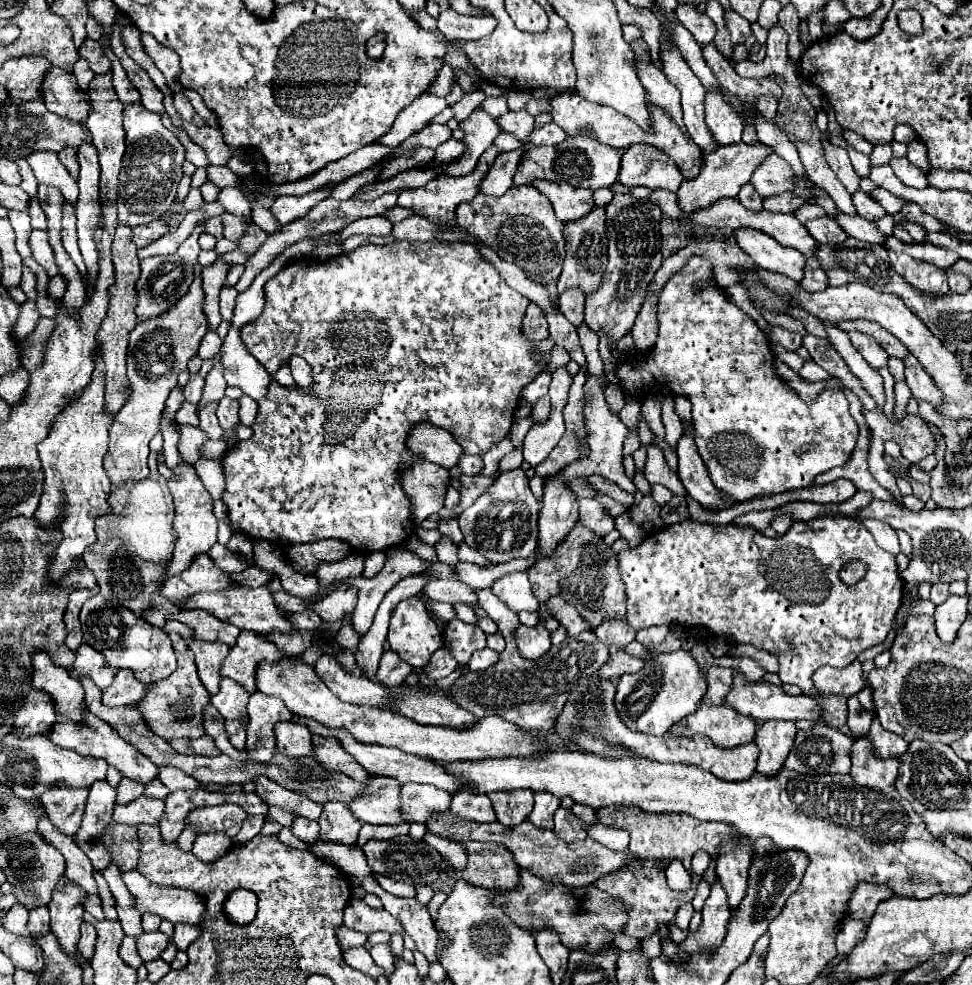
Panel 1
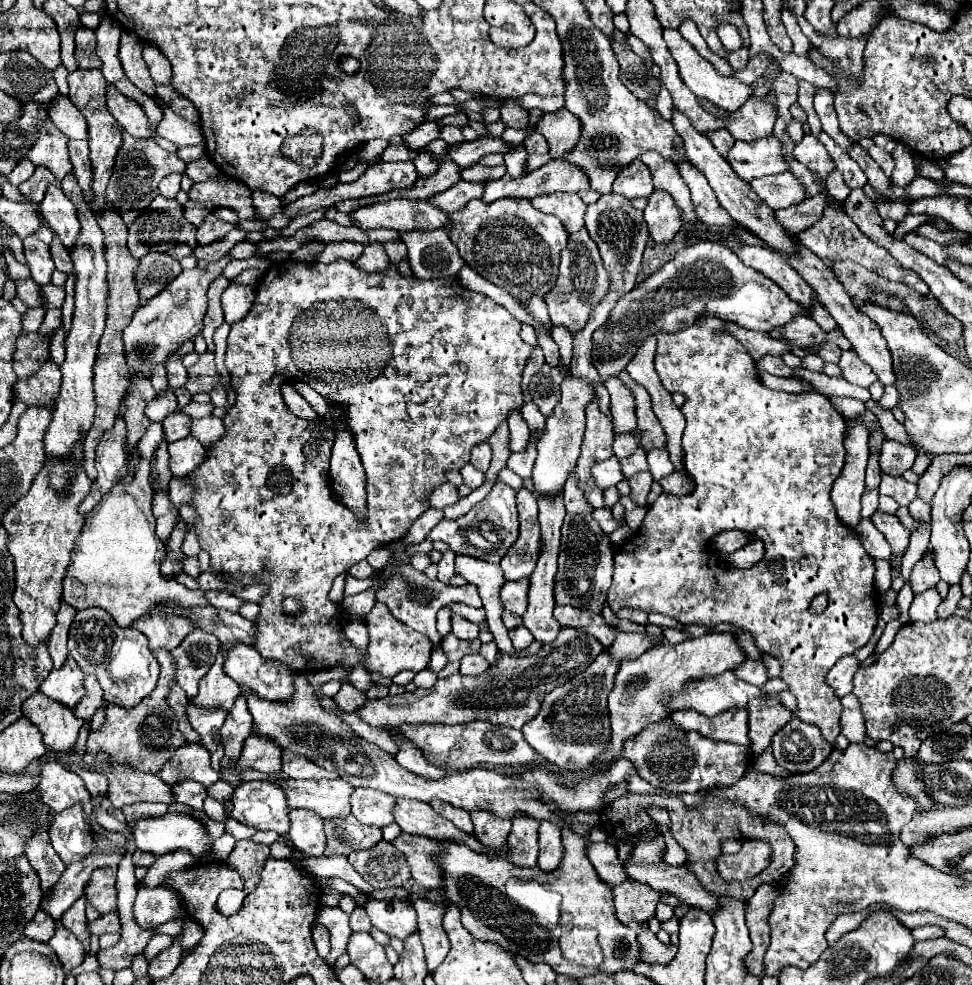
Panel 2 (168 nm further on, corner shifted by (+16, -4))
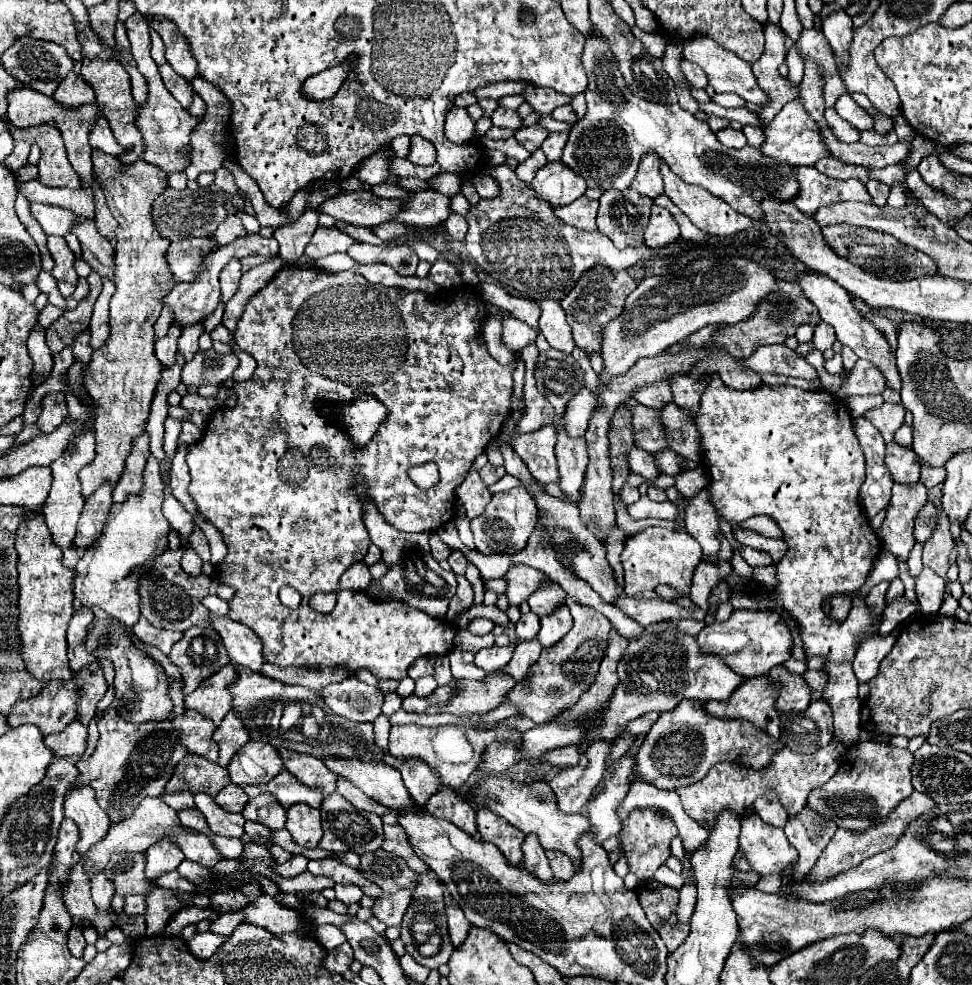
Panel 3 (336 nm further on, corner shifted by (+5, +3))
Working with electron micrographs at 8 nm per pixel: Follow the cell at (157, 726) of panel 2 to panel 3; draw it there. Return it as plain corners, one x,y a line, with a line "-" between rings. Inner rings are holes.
109,707
97,721
101,733
97,749
89,759
81,759
77,763
79,779
75,785
89,785
97,791
99,805
111,817
111,823
131,817
133,809
145,797
161,795
175,765
187,755
187,749
183,749
183,745
179,745
179,737
175,737
171,721
173,715
169,721
131,725
131,721
123,721
123,717
115,713
115,707

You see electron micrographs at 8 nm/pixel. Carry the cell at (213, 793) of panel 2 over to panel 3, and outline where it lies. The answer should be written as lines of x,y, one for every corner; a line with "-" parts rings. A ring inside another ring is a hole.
229,783
229,785
225,785
225,787
219,791
219,795
215,797
215,801
217,801
225,811
241,813
243,807
245,807
245,803
249,801
249,797
247,797
247,793
243,793
243,789
241,789
239,785

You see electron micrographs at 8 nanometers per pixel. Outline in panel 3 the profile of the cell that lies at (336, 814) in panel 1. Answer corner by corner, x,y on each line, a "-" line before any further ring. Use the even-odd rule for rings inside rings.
297,803
287,809
287,825
293,839
303,847
317,847
323,837
323,827
319,821
319,809
305,803

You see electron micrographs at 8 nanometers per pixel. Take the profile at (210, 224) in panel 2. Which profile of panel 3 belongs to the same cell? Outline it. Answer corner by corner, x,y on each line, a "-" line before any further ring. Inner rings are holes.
237,211
235,215
239,215
241,217
241,221
243,221
243,225
245,225
245,229
247,229
247,233
257,233
259,231
259,221
253,217
253,215
249,215
249,213
245,213
245,211

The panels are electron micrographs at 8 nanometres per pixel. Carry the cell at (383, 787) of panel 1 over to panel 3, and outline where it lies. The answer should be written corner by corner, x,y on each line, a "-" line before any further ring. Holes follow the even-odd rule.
285,769
279,775
275,775
269,783
245,785
243,789
249,797
257,797
259,793
265,791
273,793
285,809
289,809
295,803
307,803
311,807
319,807
319,801
323,801
323,793
319,793
319,789
307,789
307,785
299,785
299,781
295,781
295,777
291,777
291,773
287,773

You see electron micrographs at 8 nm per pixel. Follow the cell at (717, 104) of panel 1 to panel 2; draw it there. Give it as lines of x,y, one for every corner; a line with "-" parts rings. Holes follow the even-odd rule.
716,130
712,132
712,136
708,136
708,140
714,144
714,148
720,152
720,156
726,158
728,150
734,146
734,136
728,130

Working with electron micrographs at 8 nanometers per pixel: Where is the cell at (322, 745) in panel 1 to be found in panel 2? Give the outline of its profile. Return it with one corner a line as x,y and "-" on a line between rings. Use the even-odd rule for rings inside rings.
282,752
282,776
294,780
320,780
330,778
330,772
310,764
310,760
304,760
302,756
294,756
294,752

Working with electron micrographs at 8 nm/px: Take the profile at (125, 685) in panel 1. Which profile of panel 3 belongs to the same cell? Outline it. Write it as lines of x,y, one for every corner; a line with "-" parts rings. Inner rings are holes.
93,661
91,665
85,665
79,671
77,673
77,683
79,683
81,691
83,691
81,703
77,707
77,715
79,715
79,719
81,719
83,725
89,725
91,717
95,715
99,699
107,691
107,681
103,677
103,667
99,665
99,661

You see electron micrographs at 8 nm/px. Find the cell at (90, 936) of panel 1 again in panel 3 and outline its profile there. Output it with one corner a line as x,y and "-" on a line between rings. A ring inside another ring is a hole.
73,925
73,927
69,929
69,951
71,951
71,955
83,957
85,945
87,945
87,943
85,943
85,937
83,937
83,929
77,927
77,925

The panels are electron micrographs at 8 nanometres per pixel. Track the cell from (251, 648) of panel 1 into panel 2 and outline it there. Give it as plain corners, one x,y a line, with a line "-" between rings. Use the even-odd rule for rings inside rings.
220,652
210,672
200,680
200,690
198,690
198,696
190,700
192,704
200,708
220,708
226,712
234,706
242,690
232,678
224,676
222,664
224,664
224,654

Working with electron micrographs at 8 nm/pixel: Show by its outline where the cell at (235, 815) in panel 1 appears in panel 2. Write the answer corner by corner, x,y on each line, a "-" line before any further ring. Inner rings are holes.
164,814
158,818
144,818
132,830
136,848
152,856
162,856
176,850
188,850
202,856
208,850
206,828
186,814

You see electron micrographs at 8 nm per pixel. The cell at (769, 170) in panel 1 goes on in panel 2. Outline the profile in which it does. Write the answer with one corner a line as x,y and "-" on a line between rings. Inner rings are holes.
782,172
774,176
762,176
752,180
752,190
772,208
788,208
806,200
804,184
792,176
792,172

